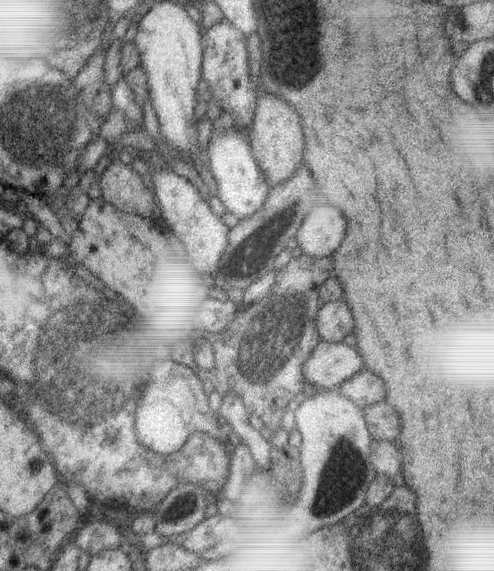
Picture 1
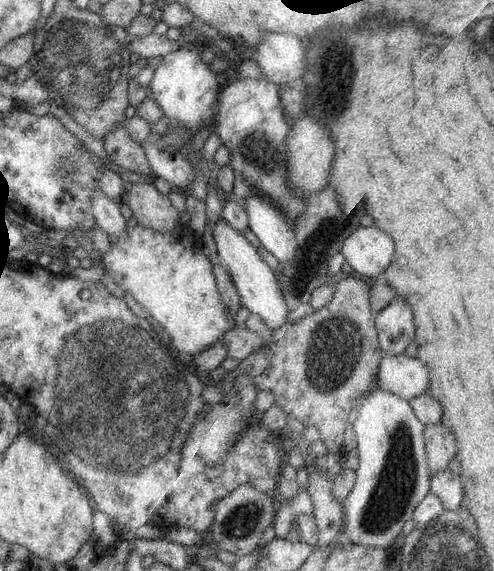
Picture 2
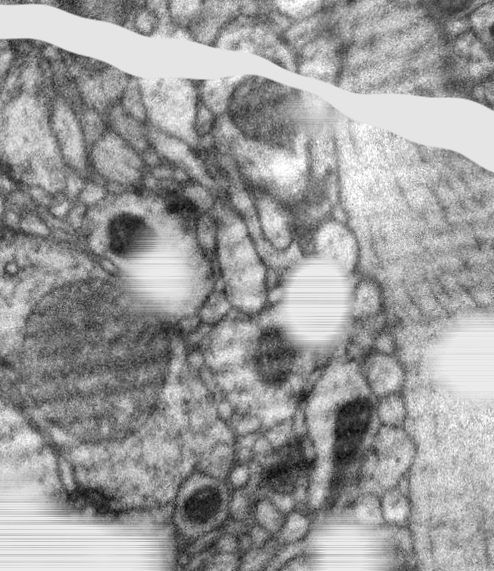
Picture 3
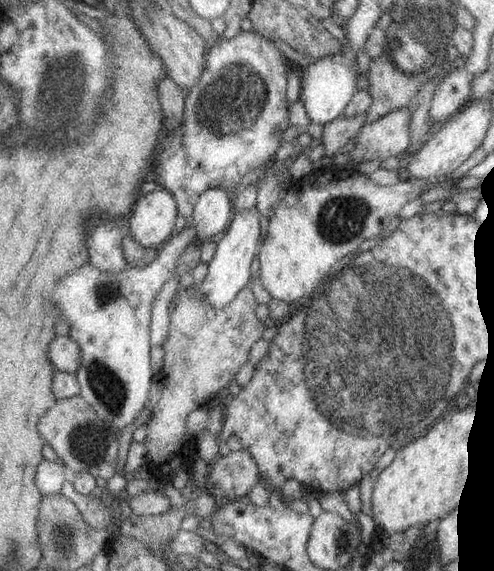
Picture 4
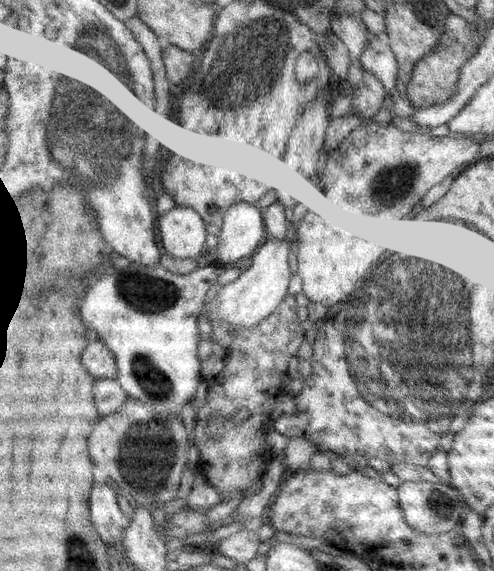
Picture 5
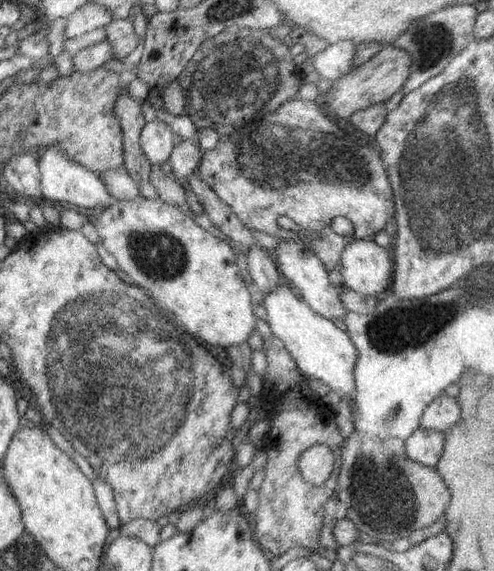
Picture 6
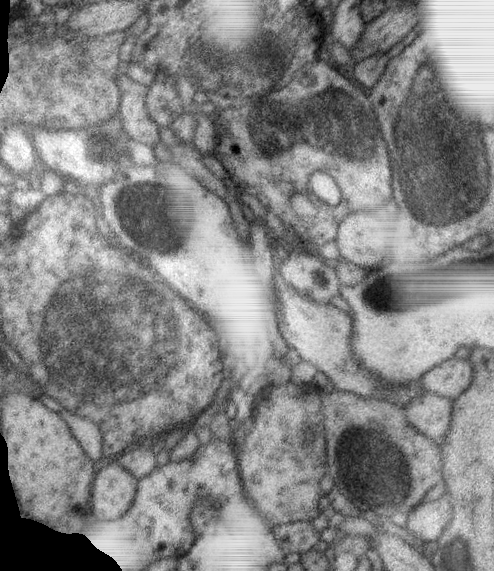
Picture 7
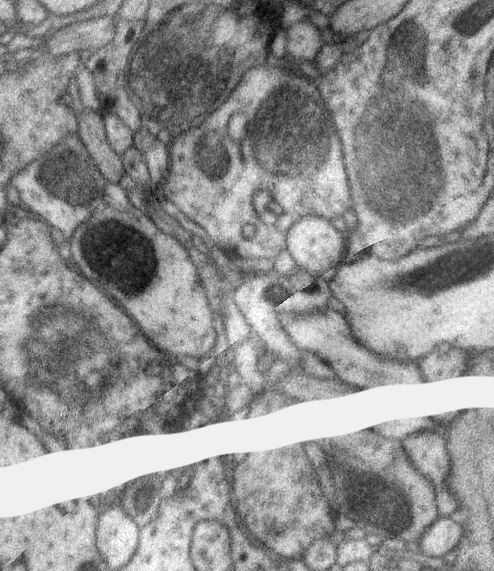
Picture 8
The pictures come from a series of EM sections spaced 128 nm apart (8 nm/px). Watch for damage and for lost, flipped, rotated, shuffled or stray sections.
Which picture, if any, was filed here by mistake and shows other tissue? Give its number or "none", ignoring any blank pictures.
none

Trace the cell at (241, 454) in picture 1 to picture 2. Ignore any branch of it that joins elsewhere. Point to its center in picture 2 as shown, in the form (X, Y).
(302, 504)

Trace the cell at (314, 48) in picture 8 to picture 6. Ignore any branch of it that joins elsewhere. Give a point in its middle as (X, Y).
(336, 61)

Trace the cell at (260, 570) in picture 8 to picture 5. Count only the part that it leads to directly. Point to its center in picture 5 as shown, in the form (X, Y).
(355, 512)

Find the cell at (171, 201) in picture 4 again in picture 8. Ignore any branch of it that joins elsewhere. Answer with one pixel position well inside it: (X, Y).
(318, 246)

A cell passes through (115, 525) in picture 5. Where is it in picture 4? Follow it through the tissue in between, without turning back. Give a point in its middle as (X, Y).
(50, 476)

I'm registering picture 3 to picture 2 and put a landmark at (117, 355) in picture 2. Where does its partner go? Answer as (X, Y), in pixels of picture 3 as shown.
(92, 317)

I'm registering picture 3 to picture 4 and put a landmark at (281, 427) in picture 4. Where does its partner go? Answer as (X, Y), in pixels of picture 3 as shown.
(175, 453)

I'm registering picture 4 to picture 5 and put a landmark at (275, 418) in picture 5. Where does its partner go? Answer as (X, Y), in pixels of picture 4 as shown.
(209, 427)

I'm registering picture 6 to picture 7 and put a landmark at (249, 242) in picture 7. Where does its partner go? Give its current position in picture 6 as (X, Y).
(255, 280)

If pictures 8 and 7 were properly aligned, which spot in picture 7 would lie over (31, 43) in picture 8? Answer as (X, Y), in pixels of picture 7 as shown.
(77, 18)

